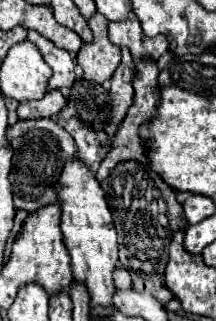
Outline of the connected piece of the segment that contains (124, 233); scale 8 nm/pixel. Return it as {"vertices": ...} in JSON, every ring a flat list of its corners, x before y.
{"vertices":[[122,49,122,63,118,65,118,69,114,71,110,79,110,93,112,93,112,101,108,101,110,117,108,117,108,129,104,131,108,137,114,137,114,141,112,141,110,153,100,163,96,179,100,181,112,211,112,221,116,225,116,233,120,241,120,249,118,249,120,265,130,271,132,289,150,291,162,305,166,305,170,299,174,299,174,295,166,289,166,283,164,283,164,269,168,263,168,245,176,231,184,231,188,227,188,221,184,217,182,205,176,201,176,193,160,179,158,173,150,169,146,161,144,143,138,133,138,127,154,117,156,105,160,101,156,63,140,61,136,65,136,77,134,77,134,59,128,49]]}

